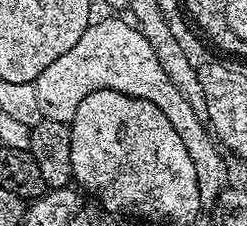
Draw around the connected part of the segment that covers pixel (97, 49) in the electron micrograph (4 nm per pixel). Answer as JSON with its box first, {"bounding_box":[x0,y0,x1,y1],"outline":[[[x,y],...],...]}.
{"bounding_box":[32,17,231,206],"outline":[[[114,17],[108,18],[107,21],[95,20],[69,51],[64,51],[64,55],[60,55],[56,63],[40,71],[40,75],[32,84],[36,87],[36,96],[40,99],[43,118],[47,121],[69,123],[73,121],[76,107],[80,99],[84,99],[84,95],[92,95],[92,91],[105,89],[120,91],[136,99],[148,99],[148,103],[156,103],[156,107],[160,107],[160,111],[168,115],[168,123],[176,127],[176,135],[184,139],[184,147],[188,147],[192,167],[196,169],[196,183],[200,187],[203,206],[213,206],[223,189],[231,184],[230,169],[222,158],[223,150],[216,144],[211,130],[196,119],[187,99],[161,67],[152,44],[148,43],[139,28],[127,21],[117,21]]]}

